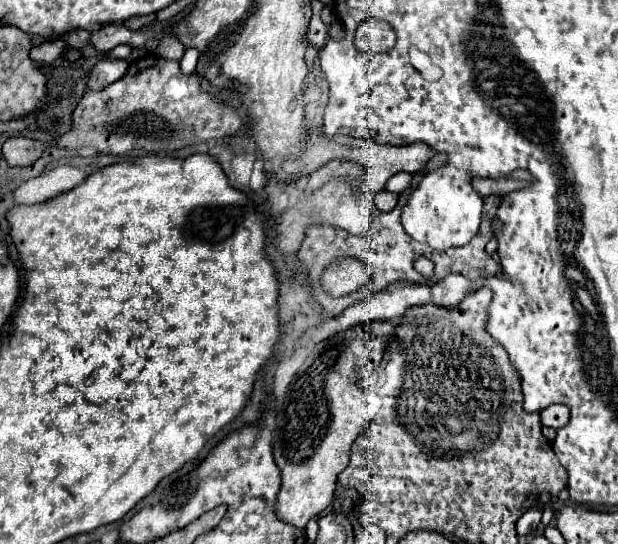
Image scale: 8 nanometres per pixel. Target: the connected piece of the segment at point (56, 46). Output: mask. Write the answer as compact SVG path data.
M55 41L55 43L41 43L37 47L31 49L31 59L35 63L53 63L57 57L61 57L67 51L63 41Z

